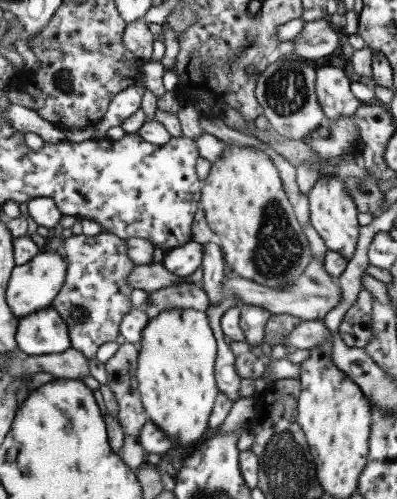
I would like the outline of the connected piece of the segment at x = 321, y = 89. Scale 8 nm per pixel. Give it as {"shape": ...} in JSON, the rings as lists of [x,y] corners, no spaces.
{"shape":[[[325,65],[316,70],[314,91],[323,109],[326,123],[342,116],[352,116],[359,107],[349,88],[350,81],[341,68]]]}

